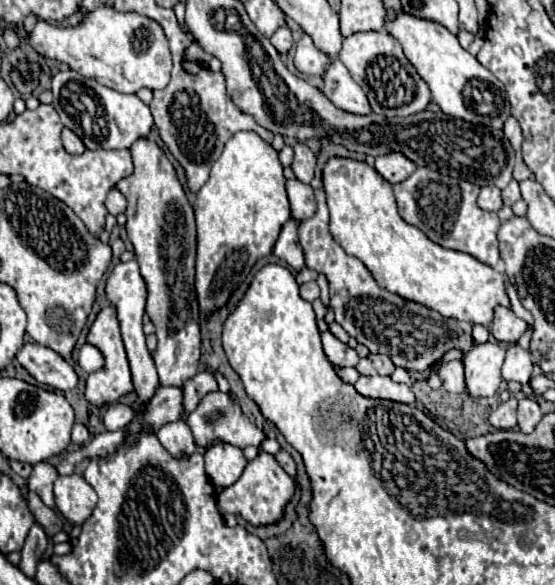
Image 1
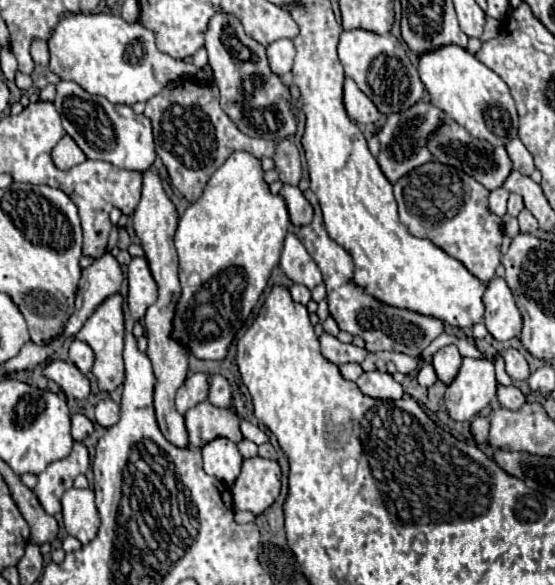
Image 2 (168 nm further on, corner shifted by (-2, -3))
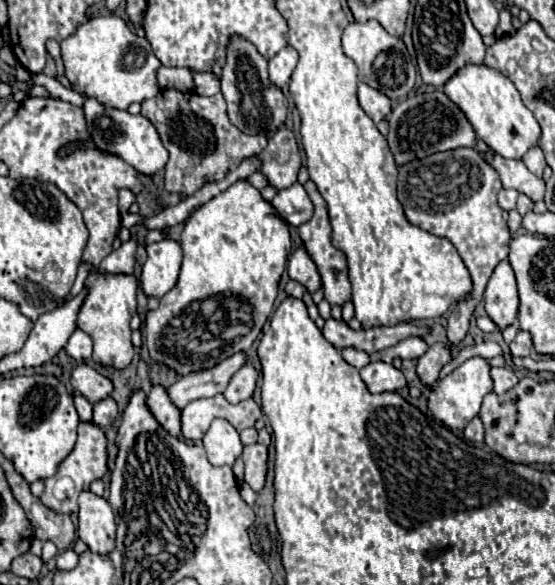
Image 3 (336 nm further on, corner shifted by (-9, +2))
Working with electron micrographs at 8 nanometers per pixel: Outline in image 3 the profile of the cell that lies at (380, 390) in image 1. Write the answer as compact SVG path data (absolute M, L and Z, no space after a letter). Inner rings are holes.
M369 362L361 368L361 378L371 392L397 392L407 386L403 372L385 362Z

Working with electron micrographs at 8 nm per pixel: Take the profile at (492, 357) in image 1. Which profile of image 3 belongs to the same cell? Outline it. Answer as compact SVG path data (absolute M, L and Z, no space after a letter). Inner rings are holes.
M469 358L465 364L461 364L451 374L447 374L445 378L437 380L431 386L431 392L427 396L427 408L447 428L451 428L451 430L463 430L479 414L481 400L491 390L493 390L493 380L489 376L489 364L487 364L487 360L483 360L483 358Z

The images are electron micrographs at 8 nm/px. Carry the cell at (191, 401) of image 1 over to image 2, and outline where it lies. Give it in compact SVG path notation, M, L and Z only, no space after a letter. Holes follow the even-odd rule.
M212 375L208 381L208 401L216 407L228 407L232 401L230 383L222 375Z

